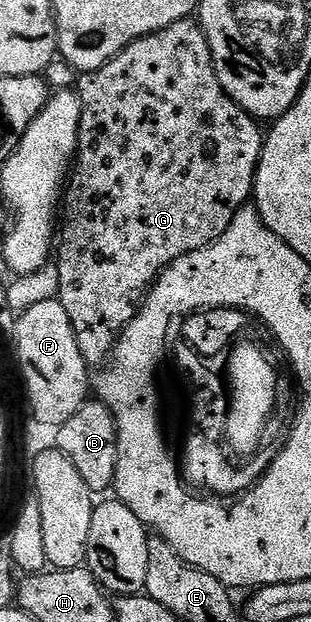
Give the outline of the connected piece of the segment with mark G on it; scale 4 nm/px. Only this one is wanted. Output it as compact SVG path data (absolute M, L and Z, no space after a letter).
M195 20L169 24L169 28L130 42L120 54L109 59L99 70L84 73L80 78L83 79L80 80L79 86L77 85L77 93L83 111L79 125L77 161L69 175L69 185L65 190L65 205L61 210L61 241L57 246L57 258L59 254L57 301L65 308L65 312L69 312L69 320L73 324L73 332L77 336L81 356L87 361L88 367L99 368L110 359L119 335L135 319L136 312L139 311L151 287L155 285L159 273L169 264L173 264L173 260L189 252L197 252L197 248L205 248L213 240L217 240L217 236L221 236L221 232L229 228L235 213L248 205L255 188L255 173L259 167L259 157L263 155L265 134L262 129L259 131L260 123L250 114L245 113L221 88L215 75L215 65L207 37L203 27Z

